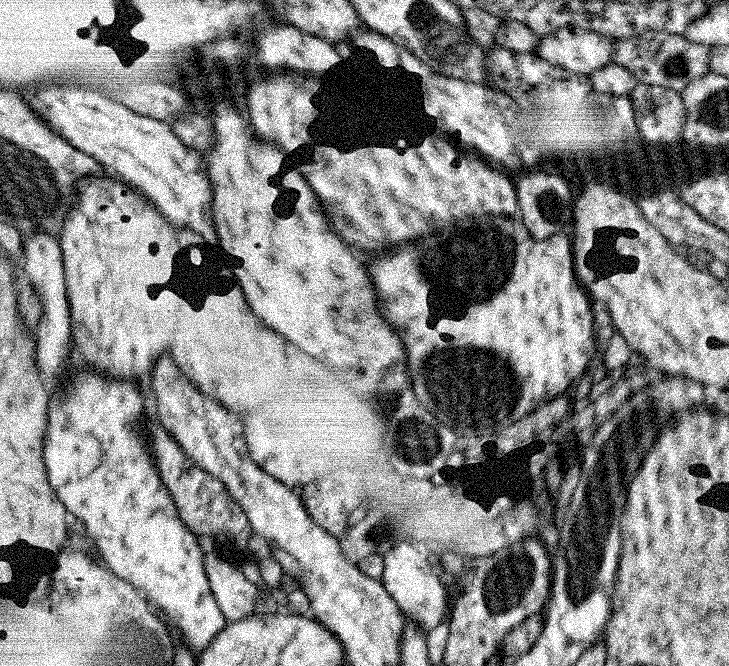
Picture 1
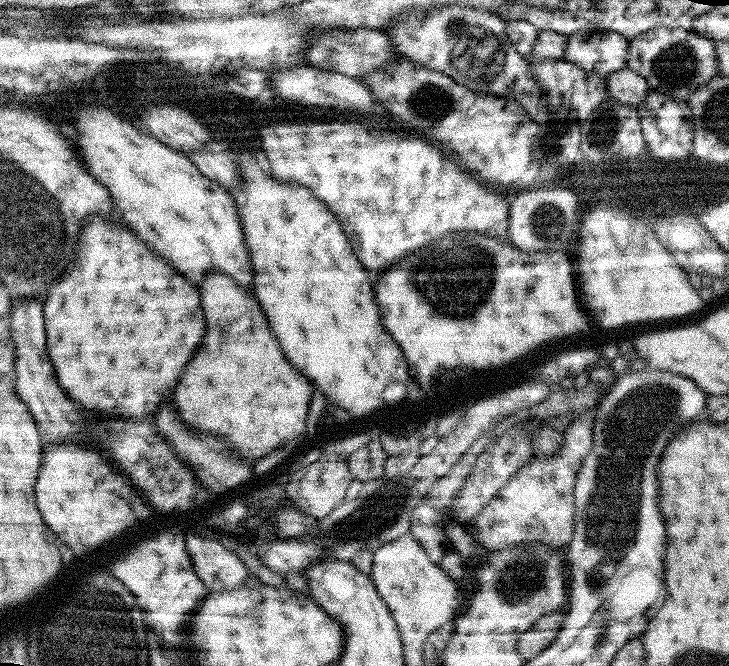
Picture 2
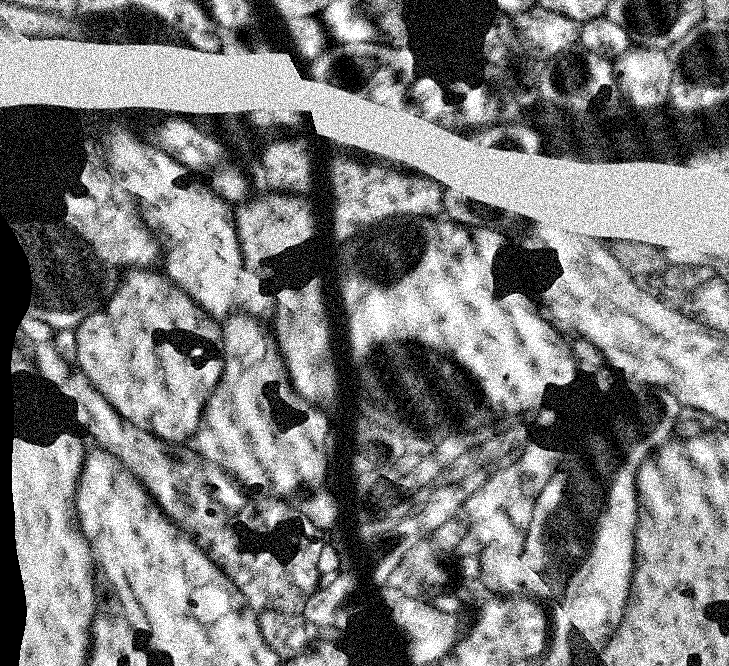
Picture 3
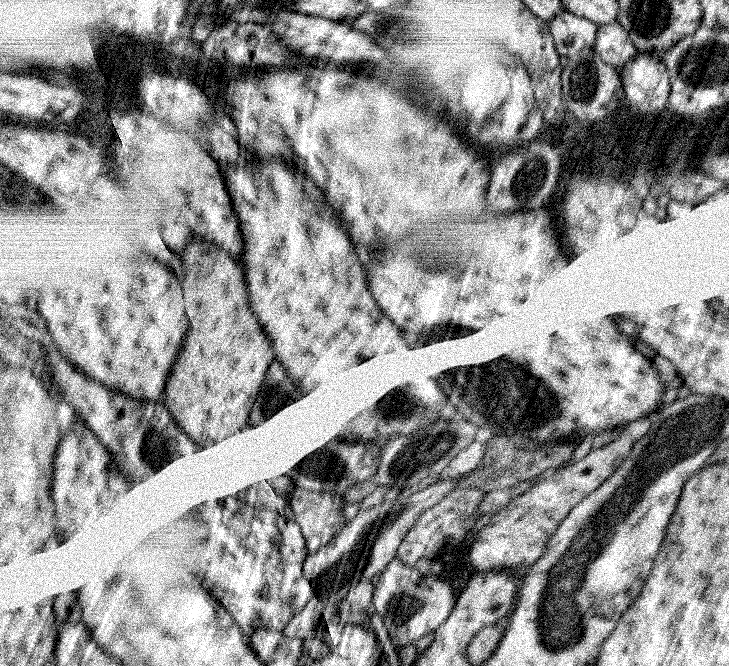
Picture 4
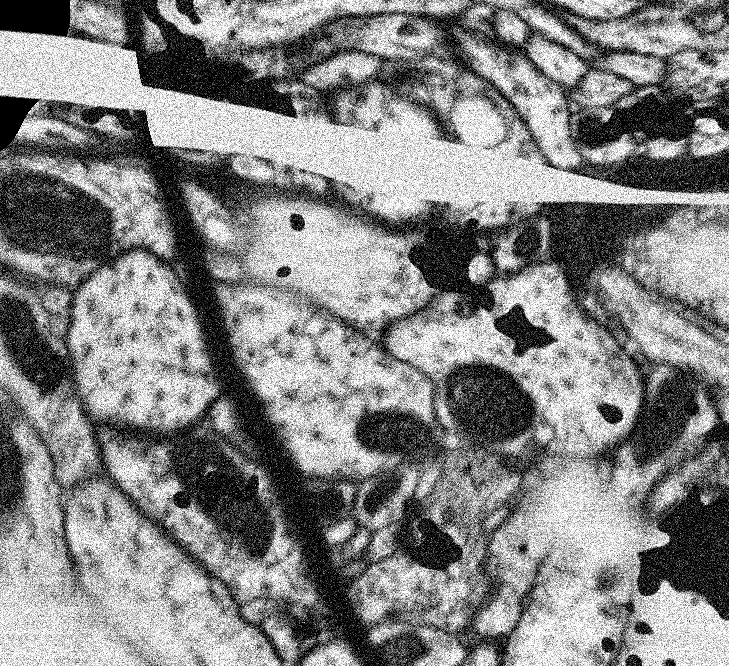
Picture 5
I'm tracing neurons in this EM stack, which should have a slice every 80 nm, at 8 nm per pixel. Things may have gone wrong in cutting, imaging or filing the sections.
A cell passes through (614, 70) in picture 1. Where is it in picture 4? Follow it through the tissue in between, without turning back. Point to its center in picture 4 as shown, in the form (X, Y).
(613, 44)

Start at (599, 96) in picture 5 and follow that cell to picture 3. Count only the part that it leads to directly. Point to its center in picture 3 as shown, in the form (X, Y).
(546, 33)

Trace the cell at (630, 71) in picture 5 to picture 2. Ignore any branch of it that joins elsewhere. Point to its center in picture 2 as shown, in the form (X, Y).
(601, 51)

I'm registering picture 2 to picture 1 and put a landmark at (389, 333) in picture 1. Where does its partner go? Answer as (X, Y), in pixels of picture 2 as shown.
(388, 348)

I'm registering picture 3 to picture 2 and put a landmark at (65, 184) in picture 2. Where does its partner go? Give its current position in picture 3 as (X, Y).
(100, 222)

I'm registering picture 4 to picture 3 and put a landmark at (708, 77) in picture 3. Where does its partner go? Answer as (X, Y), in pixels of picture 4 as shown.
(700, 80)

